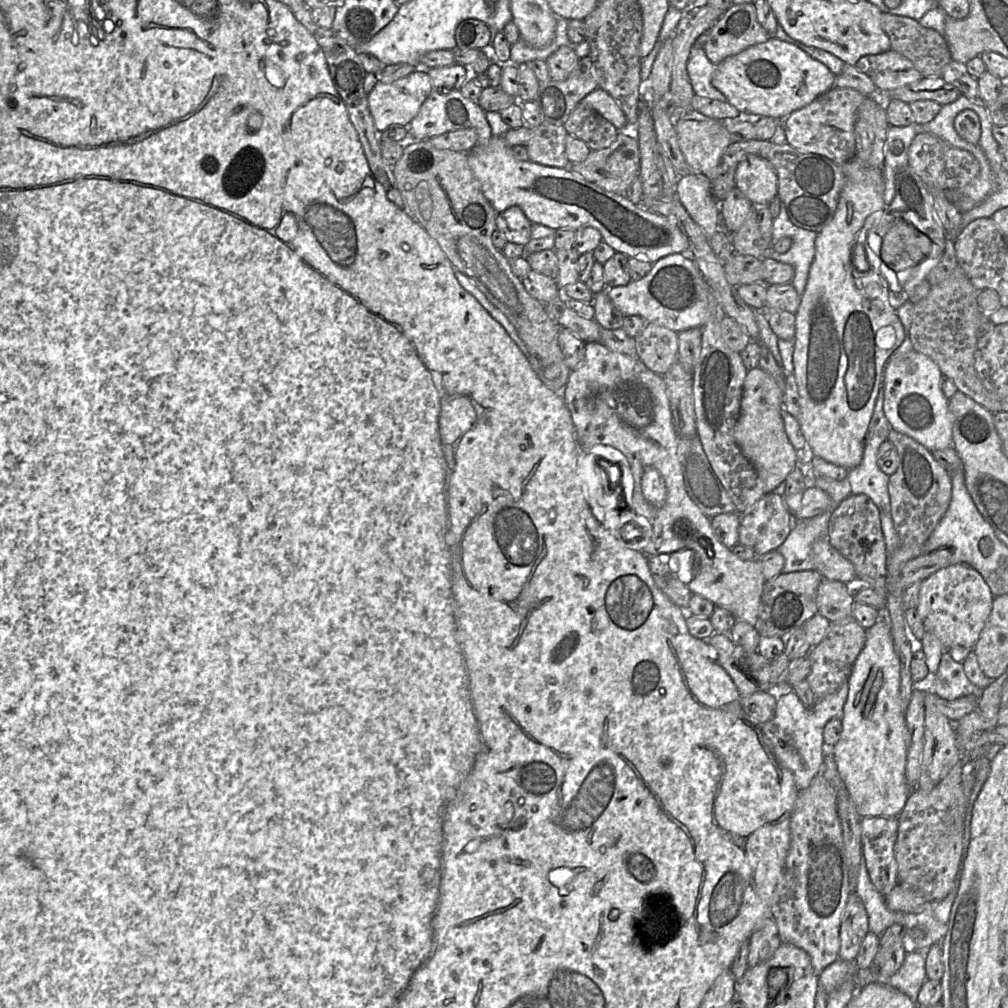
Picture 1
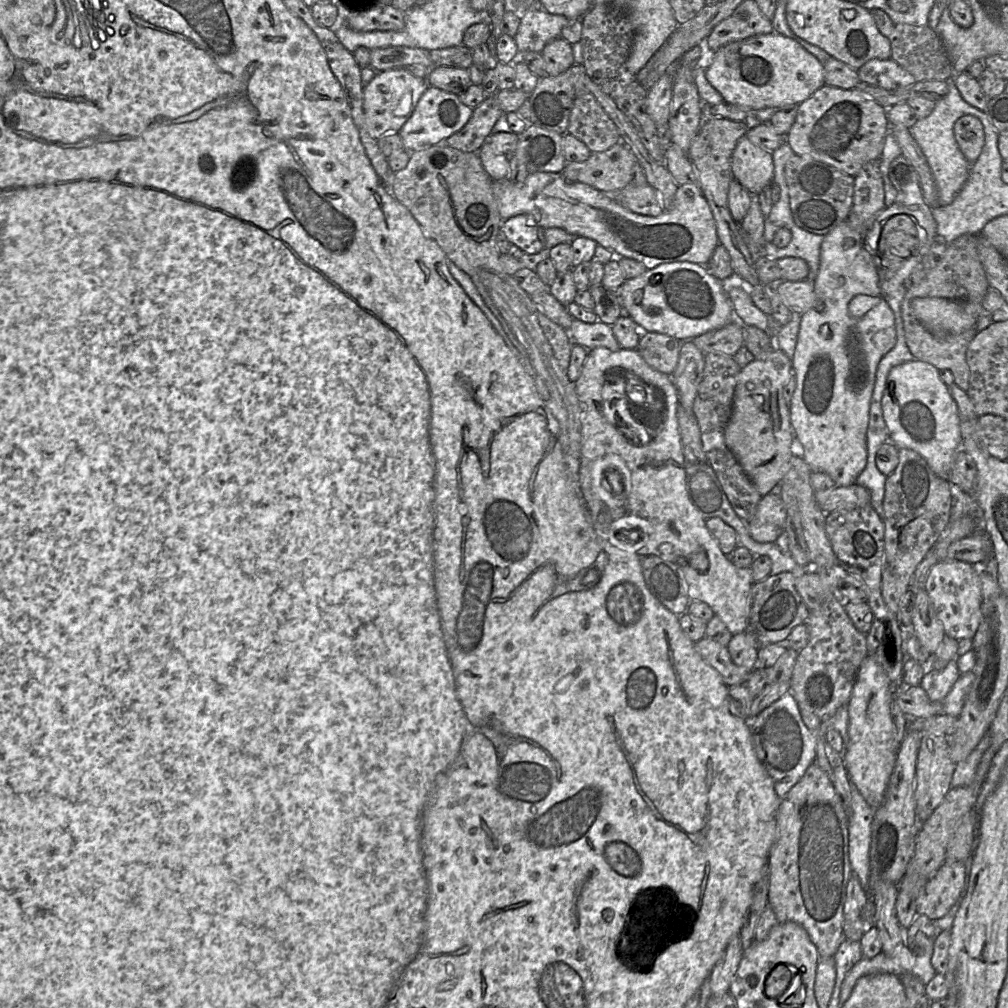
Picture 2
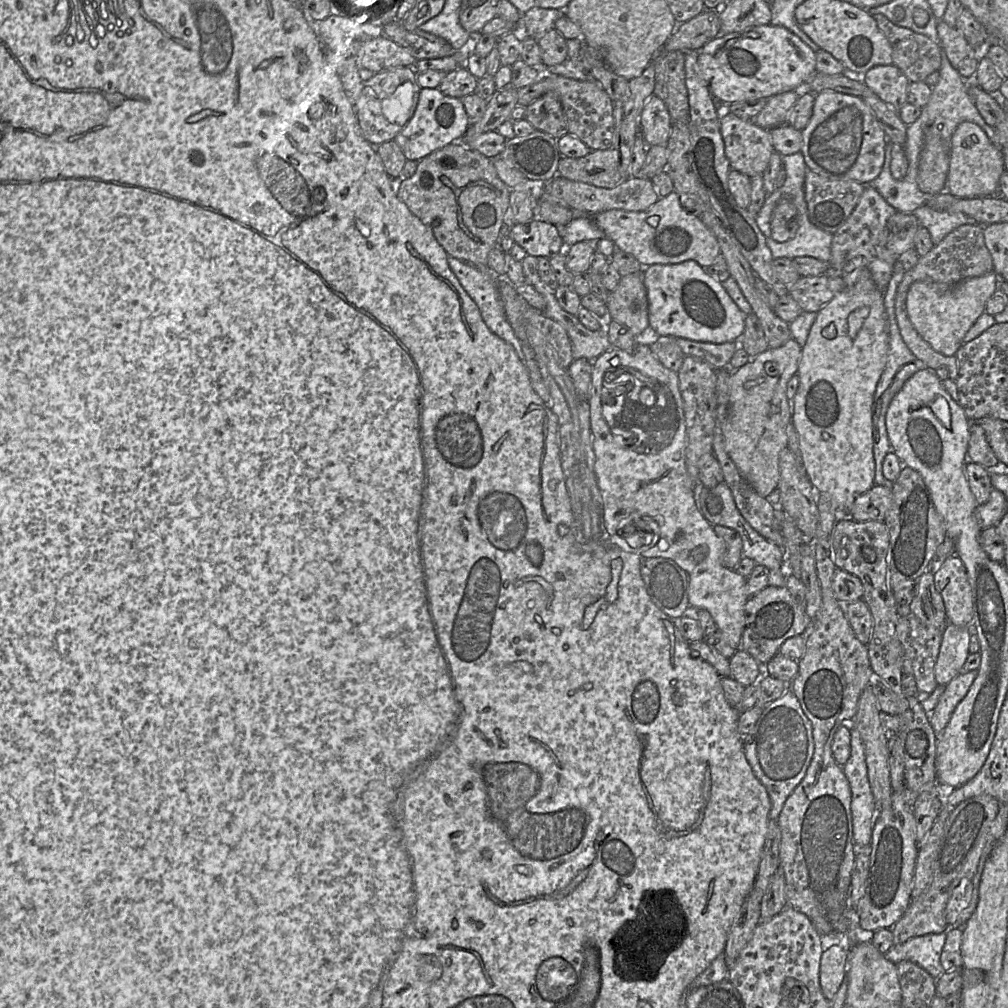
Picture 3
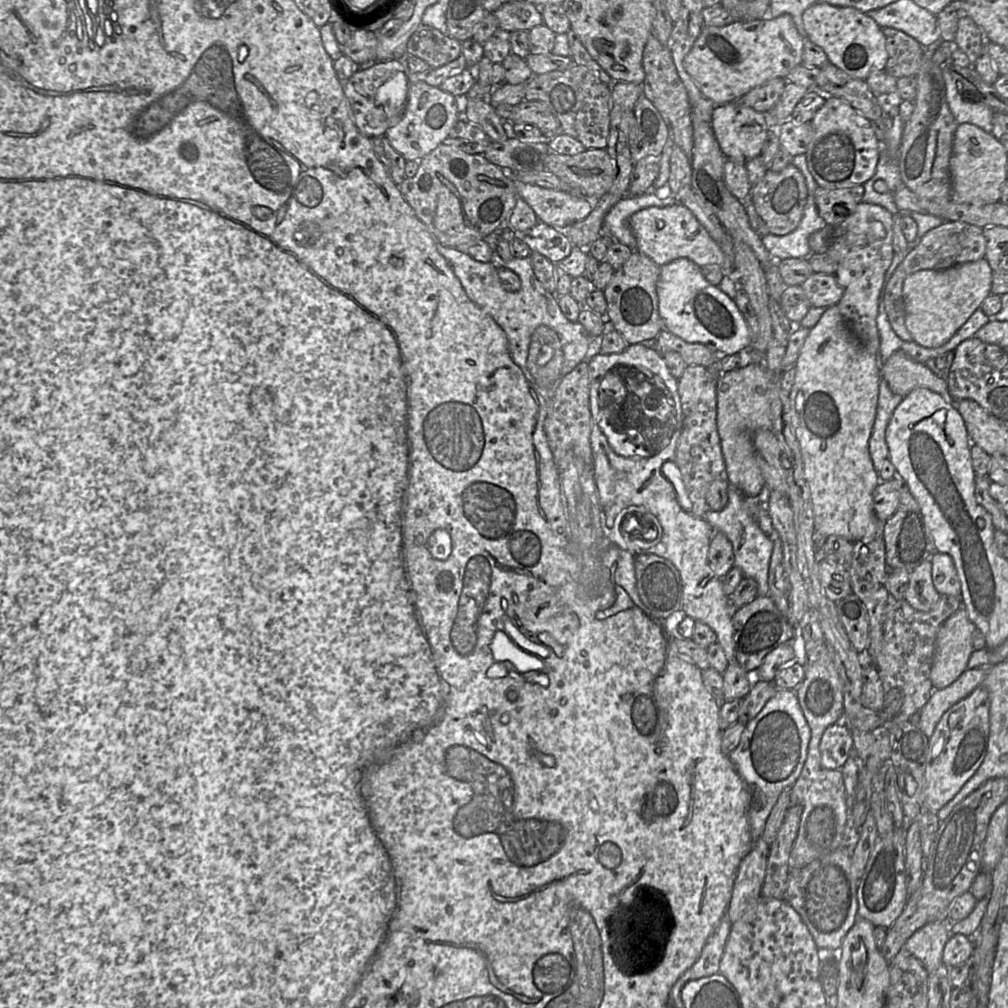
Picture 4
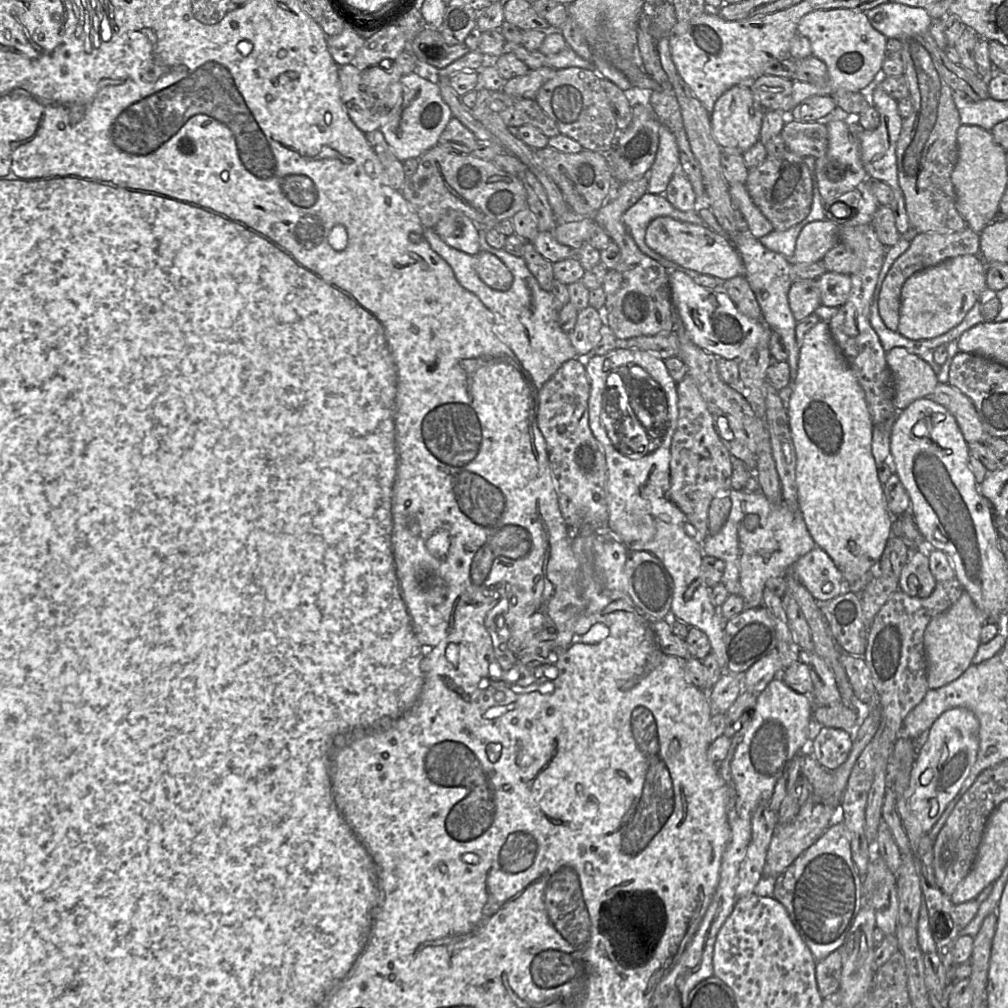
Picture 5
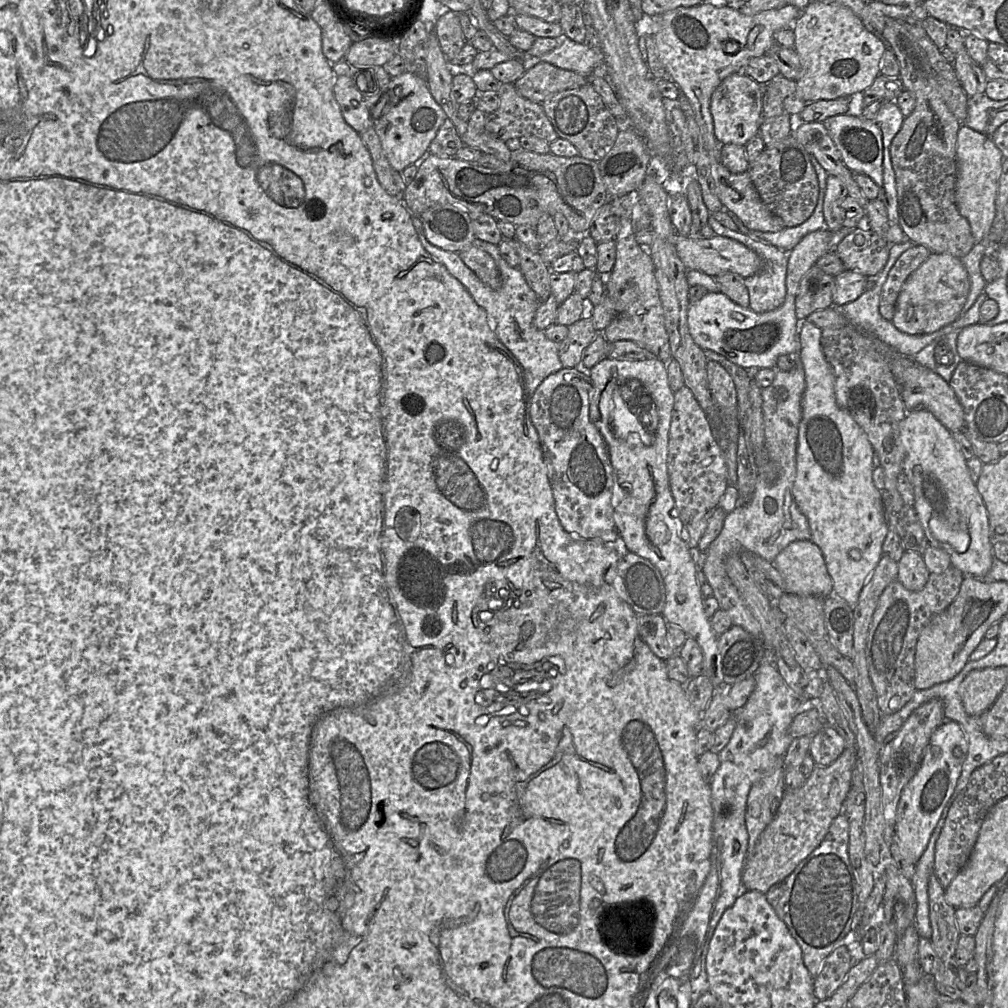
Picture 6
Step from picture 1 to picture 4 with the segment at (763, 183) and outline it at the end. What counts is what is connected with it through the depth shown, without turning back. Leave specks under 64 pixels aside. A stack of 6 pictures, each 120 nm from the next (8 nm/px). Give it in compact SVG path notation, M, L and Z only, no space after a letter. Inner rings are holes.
M738 101L715 105L712 129L724 156L743 164L761 154L768 136L764 114Z

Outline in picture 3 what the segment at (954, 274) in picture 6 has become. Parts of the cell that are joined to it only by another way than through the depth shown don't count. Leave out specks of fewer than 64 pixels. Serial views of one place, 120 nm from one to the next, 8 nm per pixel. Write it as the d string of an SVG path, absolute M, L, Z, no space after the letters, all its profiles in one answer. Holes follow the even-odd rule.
M994 271L964 279L955 285L916 281L909 287L906 298L908 317L919 335L935 351L945 356L955 355L968 330L985 312L987 300L998 292L1000 281Z

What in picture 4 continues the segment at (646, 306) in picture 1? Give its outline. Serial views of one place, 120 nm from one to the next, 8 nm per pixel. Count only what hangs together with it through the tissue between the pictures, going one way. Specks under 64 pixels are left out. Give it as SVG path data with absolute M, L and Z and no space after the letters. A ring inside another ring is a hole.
M680 258L660 266L656 291L664 329L684 341L704 344L721 355L737 354L751 345L749 327L734 300L708 282L691 260Z

